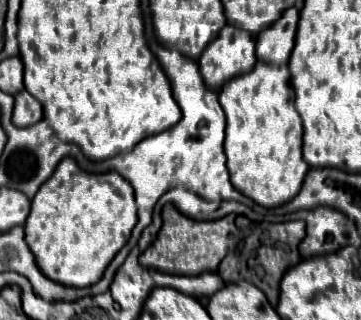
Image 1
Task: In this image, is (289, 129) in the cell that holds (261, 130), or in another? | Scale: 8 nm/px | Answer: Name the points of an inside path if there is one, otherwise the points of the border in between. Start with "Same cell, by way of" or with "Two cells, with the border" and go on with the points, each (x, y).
Same cell, by way of (275, 129)

